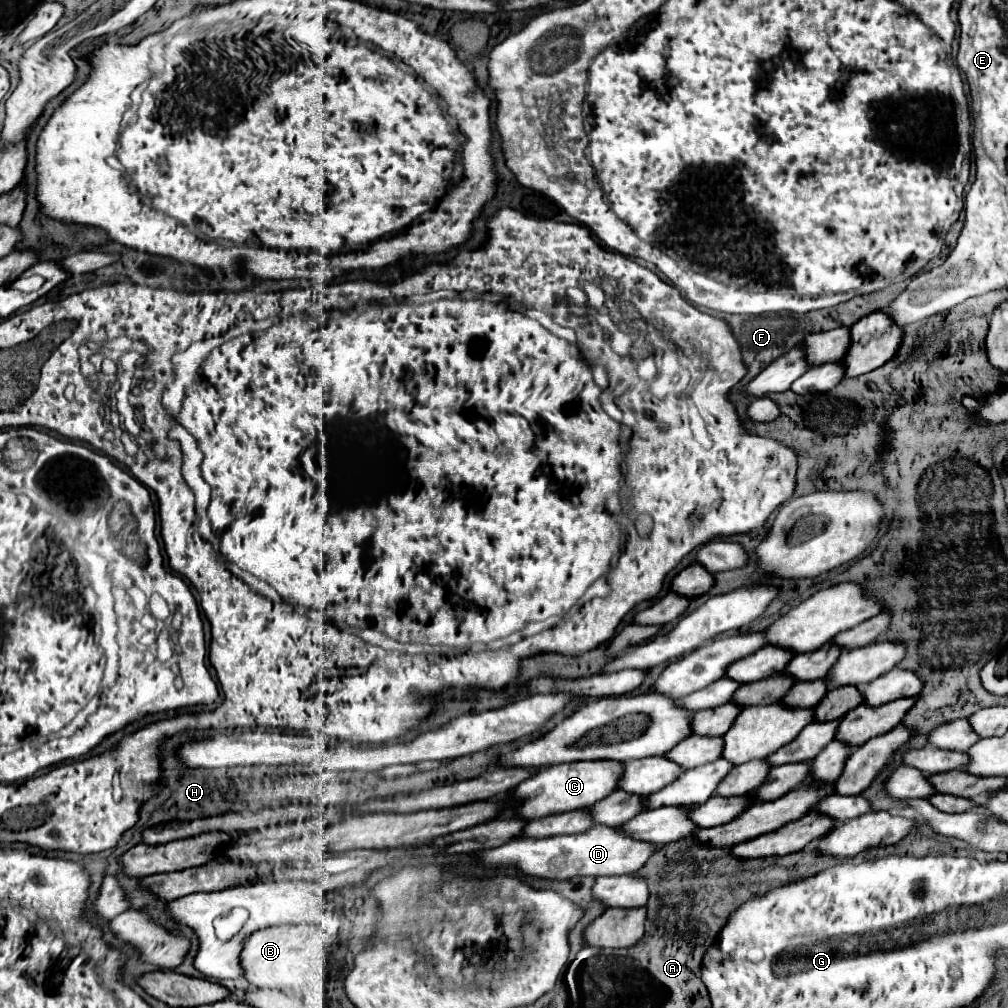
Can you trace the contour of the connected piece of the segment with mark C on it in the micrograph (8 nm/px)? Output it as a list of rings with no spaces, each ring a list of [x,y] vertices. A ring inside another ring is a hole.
[[[581,761],[581,763],[561,763],[541,769],[537,775],[529,777],[525,783],[515,787],[509,795],[517,795],[521,799],[521,807],[517,811],[509,811],[509,815],[519,815],[523,819],[539,819],[553,813],[565,813],[573,809],[589,809],[593,803],[605,799],[615,789],[619,789],[619,781],[623,777],[623,763],[619,761]]]

